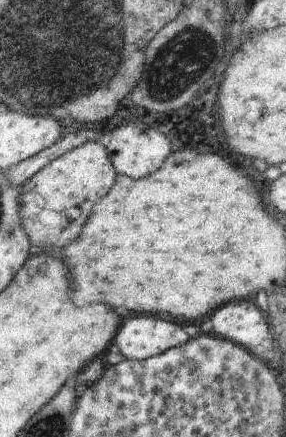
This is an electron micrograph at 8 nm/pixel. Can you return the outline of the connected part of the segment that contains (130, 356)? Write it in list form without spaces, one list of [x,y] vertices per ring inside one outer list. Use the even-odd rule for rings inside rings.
[[[139,314],[120,325],[112,349],[119,351],[125,360],[146,360],[190,339],[176,323]]]

